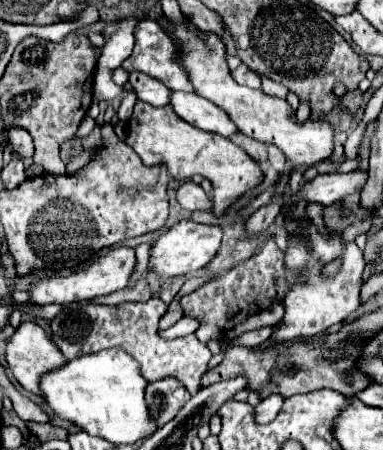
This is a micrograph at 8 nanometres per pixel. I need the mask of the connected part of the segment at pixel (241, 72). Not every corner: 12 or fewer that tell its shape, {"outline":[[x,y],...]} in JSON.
{"outline":[[239,64],[231,76],[237,84],[261,88],[259,76],[247,64]]}

